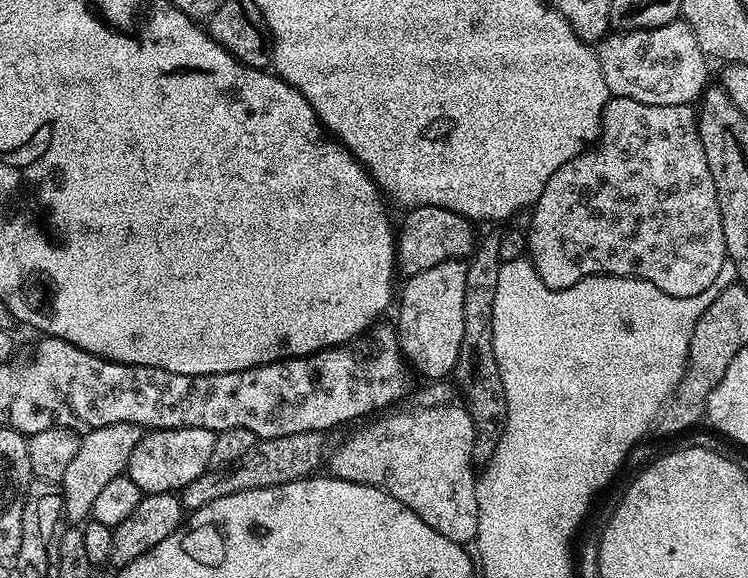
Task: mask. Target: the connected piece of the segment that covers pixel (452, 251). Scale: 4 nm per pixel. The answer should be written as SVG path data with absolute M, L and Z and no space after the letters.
M422 206L411 209L405 216L408 217L401 228L399 225L396 238L396 267L401 277L412 277L447 260L471 257L478 243L478 232L472 229L475 228L473 221L454 210Z

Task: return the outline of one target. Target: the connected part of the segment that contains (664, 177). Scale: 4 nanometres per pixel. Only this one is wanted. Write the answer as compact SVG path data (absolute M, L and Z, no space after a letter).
M612 96L604 107L604 114L600 117L600 135L587 150L580 153L570 162L563 164L550 178L542 194L537 198L531 209L532 221L528 224L528 252L527 259L536 267L538 278L546 282L554 290L562 290L574 286L585 276L633 276L635 280L645 280L658 290L671 296L693 296L702 294L718 278L718 270L726 263L724 238L722 236L722 214L718 210L718 194L714 190L714 178L710 178L710 166L706 166L706 150L702 150L702 138L694 126L688 128L648 128L644 136L636 140L636 148L628 152L628 112L649 111L646 102L634 102L625 96Z

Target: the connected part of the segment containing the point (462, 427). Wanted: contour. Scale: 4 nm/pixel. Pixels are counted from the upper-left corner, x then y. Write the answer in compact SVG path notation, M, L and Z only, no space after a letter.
M460 404L395 412L360 426L365 428L346 437L333 450L332 457L330 452L326 464L332 467L331 475L338 480L380 488L418 514L430 530L438 530L442 538L471 545L478 534L478 472L472 461L475 428L471 414Z

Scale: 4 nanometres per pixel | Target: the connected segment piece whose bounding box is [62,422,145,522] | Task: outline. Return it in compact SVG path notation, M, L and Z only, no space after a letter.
M118 422L110 426L102 426L98 430L90 430L81 435L78 454L74 454L70 466L66 466L66 474L62 481L64 514L69 521L84 522L91 517L98 493L112 479L127 473L130 454L134 452L134 446L138 446L138 442L144 434L145 429L140 428L137 424Z

